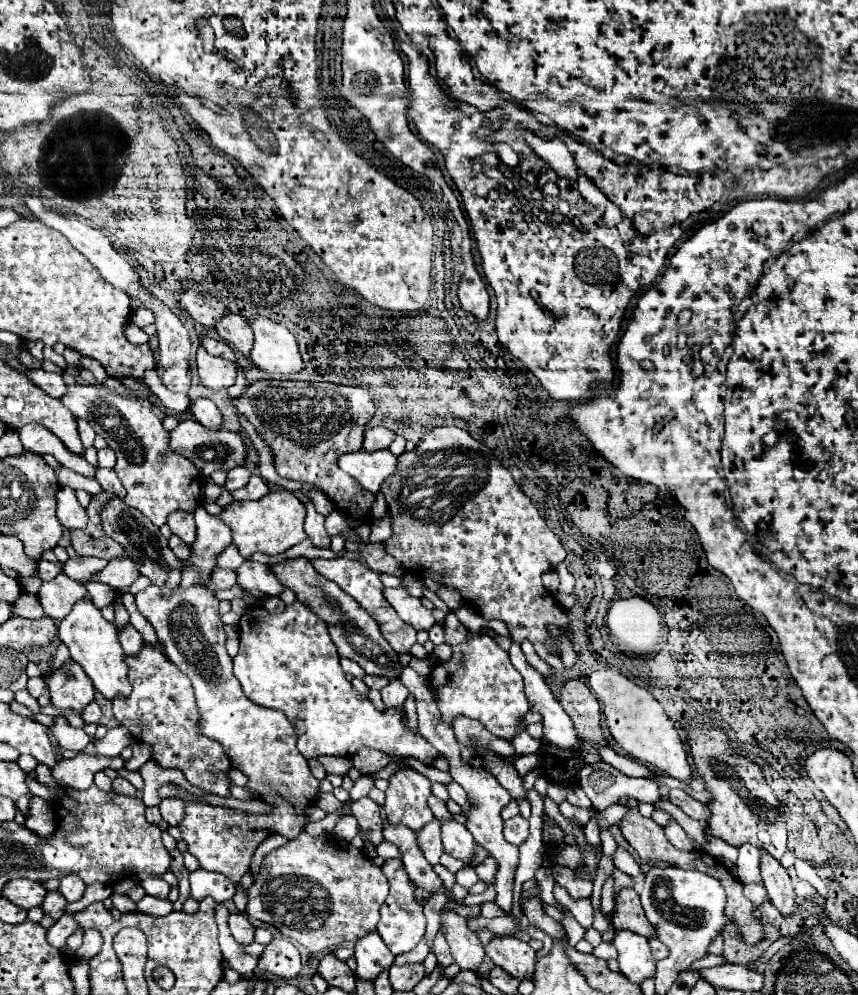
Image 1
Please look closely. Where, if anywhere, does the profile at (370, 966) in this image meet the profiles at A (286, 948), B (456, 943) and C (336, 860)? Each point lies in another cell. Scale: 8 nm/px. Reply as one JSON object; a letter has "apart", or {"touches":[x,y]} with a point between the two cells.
{"A":"apart","B":"apart","C":{"touches":[362,935]}}

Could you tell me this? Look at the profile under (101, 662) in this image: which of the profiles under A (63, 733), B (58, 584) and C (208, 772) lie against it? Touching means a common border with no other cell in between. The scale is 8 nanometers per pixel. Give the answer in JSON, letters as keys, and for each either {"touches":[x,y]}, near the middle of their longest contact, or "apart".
{"A":"apart","B":{"touches":[73,606]},"C":{"touches":[128,680]}}

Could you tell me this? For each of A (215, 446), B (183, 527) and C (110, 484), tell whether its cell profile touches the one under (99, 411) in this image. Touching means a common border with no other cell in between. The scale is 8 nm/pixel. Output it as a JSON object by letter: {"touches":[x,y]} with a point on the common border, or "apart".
{"A":{"touches":[185,457]},"B":{"touches":[177,509]},"C":{"touches":[121,482]}}

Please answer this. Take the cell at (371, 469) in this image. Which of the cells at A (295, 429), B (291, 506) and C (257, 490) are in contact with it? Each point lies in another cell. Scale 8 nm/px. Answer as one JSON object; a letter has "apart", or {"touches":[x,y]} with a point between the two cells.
{"A":{"touches":[351,475]},"B":"apart","C":"apart"}

